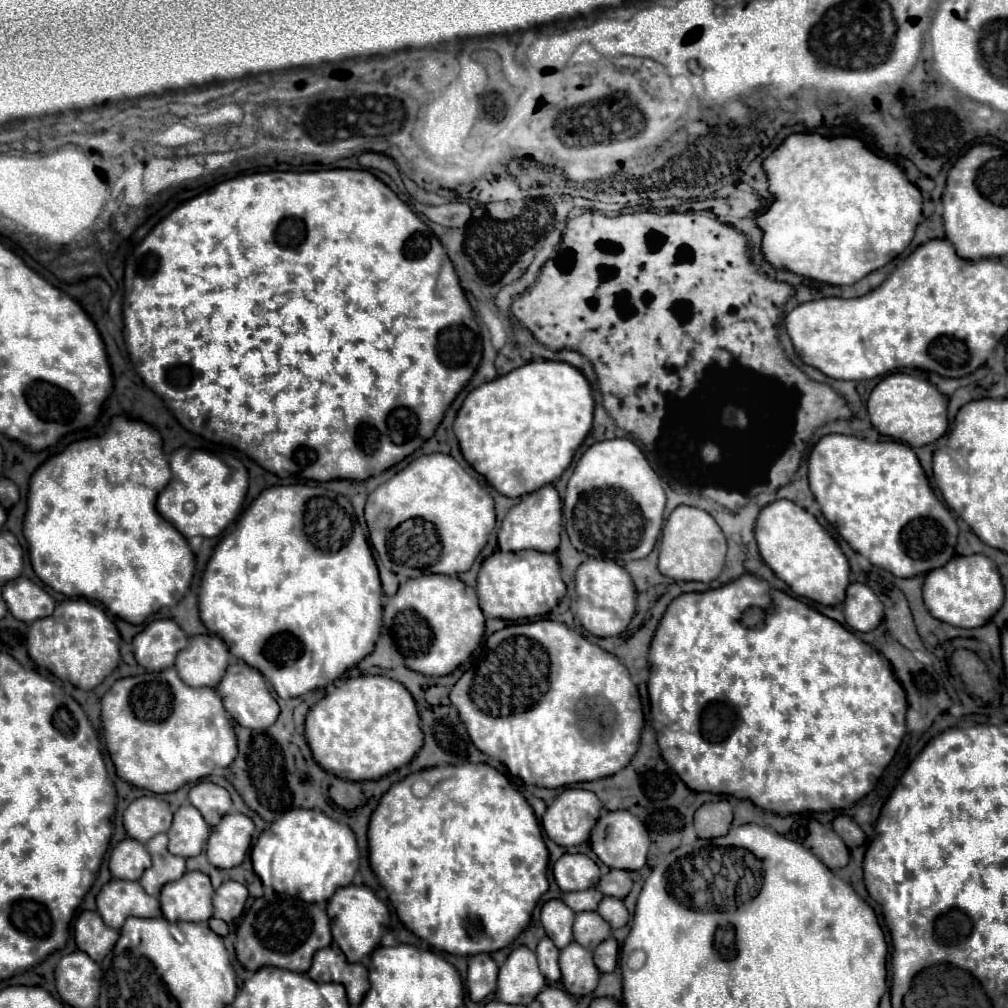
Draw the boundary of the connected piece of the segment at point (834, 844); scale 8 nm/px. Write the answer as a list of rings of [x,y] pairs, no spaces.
[[[817,821],[809,823],[809,835],[805,837],[805,847],[809,847],[829,869],[839,869],[849,863],[849,849],[841,841],[841,837],[823,827]]]

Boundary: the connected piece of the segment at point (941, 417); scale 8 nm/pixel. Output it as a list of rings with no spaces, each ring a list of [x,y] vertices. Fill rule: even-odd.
[[[891,373],[881,379],[869,395],[867,411],[873,427],[881,435],[909,443],[911,447],[929,445],[947,431],[947,397],[941,395],[929,381],[907,373]]]

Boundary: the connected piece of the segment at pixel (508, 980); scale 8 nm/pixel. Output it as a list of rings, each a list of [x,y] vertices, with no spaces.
[[[517,947],[509,953],[499,969],[497,999],[503,1003],[529,1005],[545,987],[545,977],[537,967],[537,957],[527,947]]]

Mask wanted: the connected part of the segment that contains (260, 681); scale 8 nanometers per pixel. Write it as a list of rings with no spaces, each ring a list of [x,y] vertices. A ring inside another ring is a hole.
[[[237,661],[233,665],[227,667],[225,677],[221,679],[221,683],[217,685],[217,693],[223,699],[223,705],[227,709],[227,713],[243,727],[249,727],[253,731],[261,731],[267,729],[269,725],[275,723],[277,715],[279,715],[279,705],[277,701],[269,695],[267,687],[265,687],[265,679],[261,677],[259,671],[251,669],[247,663]]]

